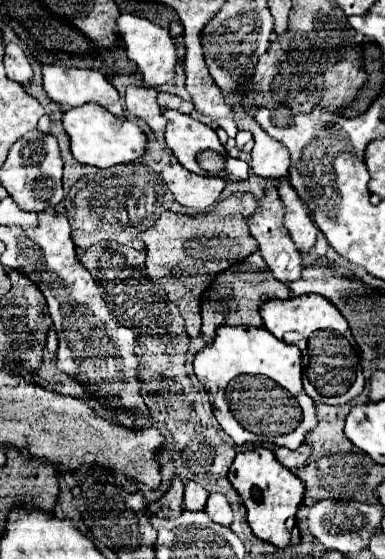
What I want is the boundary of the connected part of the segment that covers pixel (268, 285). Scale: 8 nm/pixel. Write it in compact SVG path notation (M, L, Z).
M252 253L244 261L234 263L230 269L226 269L224 273L218 273L218 275L222 275L222 279L218 283L212 283L202 297L202 311L200 311L202 329L200 329L200 337L190 337L192 339L190 347L202 349L204 345L208 345L214 339L218 325L254 325L254 327L260 327L262 317L258 313L258 307L268 299L290 297L290 289L284 283L280 283L278 279L274 279L270 269L266 269L266 263L262 261L260 253Z

